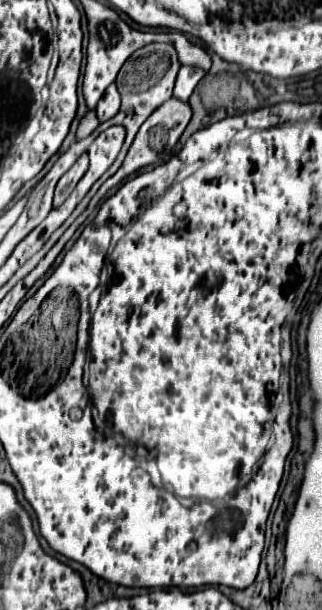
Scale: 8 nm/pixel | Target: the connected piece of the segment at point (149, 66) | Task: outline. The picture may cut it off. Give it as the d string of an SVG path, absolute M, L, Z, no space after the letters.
M151 44L133 52L131 58L127 58L123 68L119 70L119 76L115 80L121 92L121 110L111 120L99 124L97 130L107 130L109 126L123 126L127 130L127 138L125 138L125 148L127 148L135 138L139 126L145 122L145 118L149 118L151 112L157 110L157 106L161 106L165 100L171 98L171 90L173 90L173 82L179 66L181 64L171 44Z

